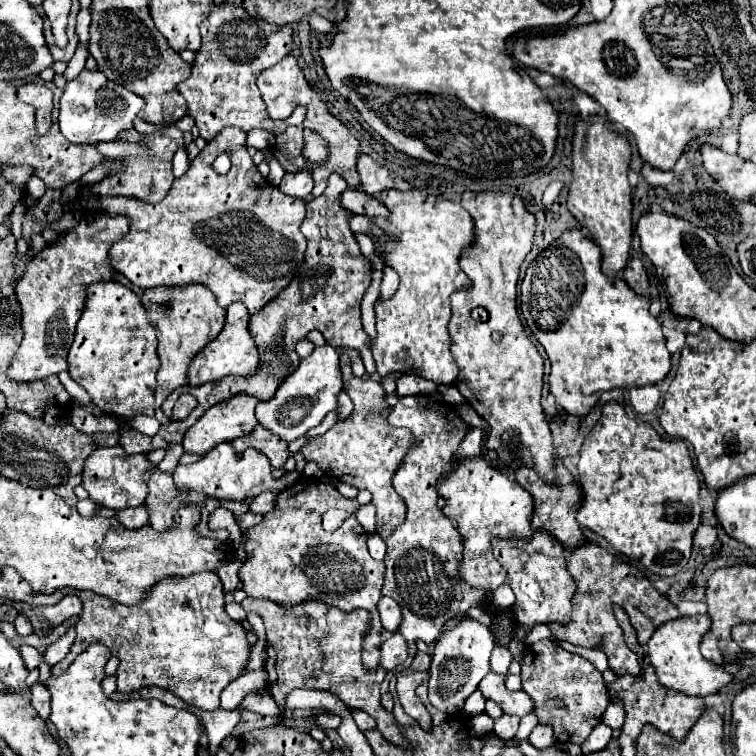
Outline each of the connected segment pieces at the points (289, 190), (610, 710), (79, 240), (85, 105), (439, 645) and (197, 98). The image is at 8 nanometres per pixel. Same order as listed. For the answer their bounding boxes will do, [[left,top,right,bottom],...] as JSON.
[[278,168,314,198],[604,700,626,730],[8,214,128,382],[60,70,144,144],[428,618,496,716],[180,4,292,142]]

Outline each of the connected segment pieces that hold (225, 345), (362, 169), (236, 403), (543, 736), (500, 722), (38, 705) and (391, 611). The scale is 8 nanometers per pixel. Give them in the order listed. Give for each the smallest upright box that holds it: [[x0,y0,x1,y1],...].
[[188,302,260,386],[358,154,394,198],[184,394,258,456],[528,724,560,748],[494,714,520,740],[32,682,50,720],[378,596,402,632]]

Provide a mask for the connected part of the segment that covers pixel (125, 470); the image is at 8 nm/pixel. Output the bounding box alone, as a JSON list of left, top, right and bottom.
[82,446,154,508]

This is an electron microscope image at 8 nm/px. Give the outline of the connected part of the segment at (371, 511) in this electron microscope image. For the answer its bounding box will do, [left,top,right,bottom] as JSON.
[358,504,376,534]

